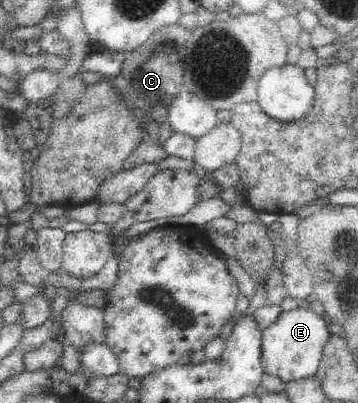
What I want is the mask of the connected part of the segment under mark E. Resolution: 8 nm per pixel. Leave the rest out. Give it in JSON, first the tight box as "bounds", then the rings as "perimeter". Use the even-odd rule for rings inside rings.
{"bounds":[260,307,331,383],"perimeter":[[[307,307],[279,311],[277,320],[260,332],[260,359],[264,376],[287,383],[315,375],[323,345],[331,334],[327,331],[325,321],[324,316],[319,316]]]}

